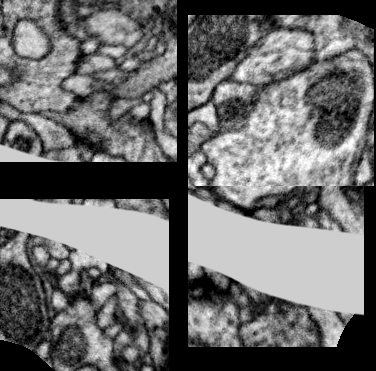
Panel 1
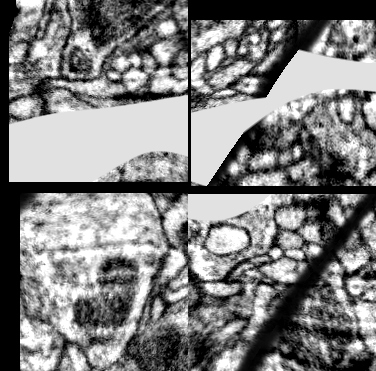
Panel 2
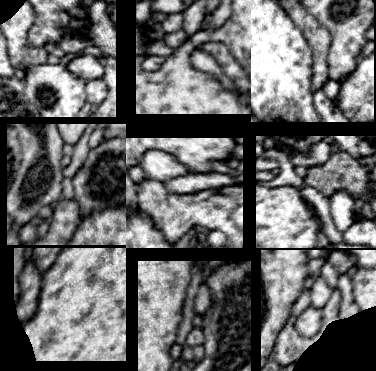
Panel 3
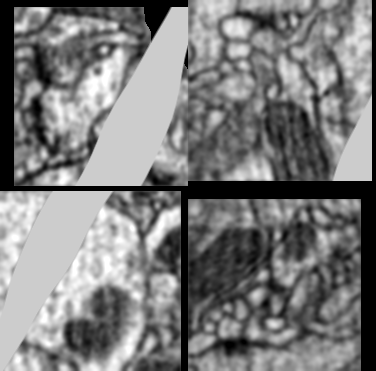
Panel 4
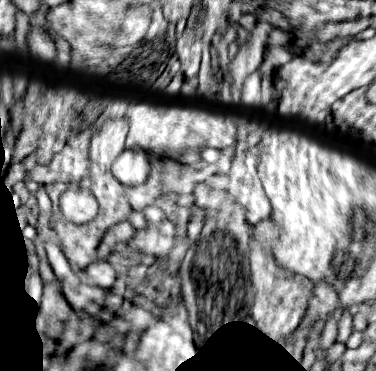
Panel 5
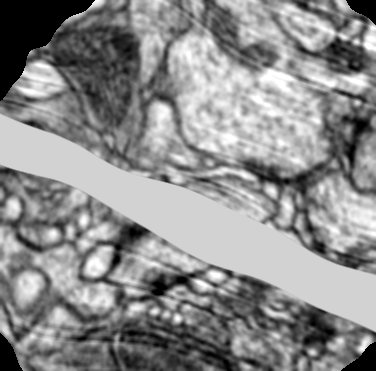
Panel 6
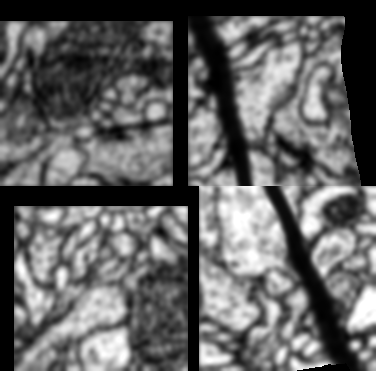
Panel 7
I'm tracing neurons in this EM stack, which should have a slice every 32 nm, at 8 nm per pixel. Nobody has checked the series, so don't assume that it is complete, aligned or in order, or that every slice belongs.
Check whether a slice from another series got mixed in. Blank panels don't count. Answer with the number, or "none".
3

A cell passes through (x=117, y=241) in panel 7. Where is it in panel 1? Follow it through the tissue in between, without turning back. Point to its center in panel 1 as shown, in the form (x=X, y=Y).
(x=115, y=28)

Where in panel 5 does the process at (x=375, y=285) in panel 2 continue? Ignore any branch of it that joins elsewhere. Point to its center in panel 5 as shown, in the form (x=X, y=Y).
(x=264, y=235)

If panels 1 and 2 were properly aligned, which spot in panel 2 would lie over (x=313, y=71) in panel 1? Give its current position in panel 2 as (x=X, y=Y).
(x=73, y=335)

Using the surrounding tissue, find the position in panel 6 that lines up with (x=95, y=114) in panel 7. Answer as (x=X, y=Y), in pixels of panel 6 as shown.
(x=153, y=313)

